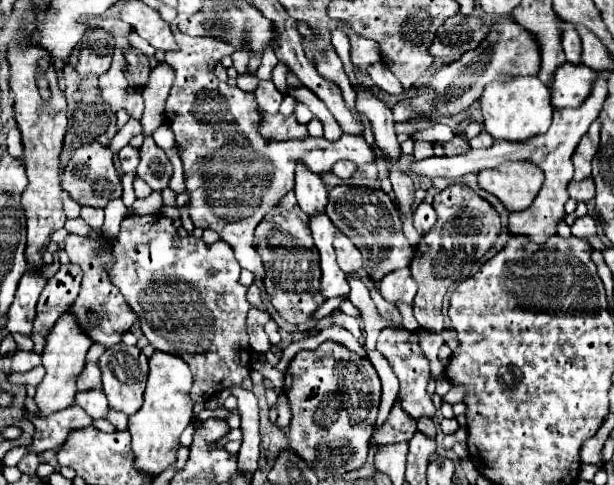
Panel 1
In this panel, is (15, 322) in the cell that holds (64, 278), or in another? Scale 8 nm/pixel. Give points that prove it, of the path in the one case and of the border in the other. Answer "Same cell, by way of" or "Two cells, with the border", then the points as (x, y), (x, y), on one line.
Two cells, with the border (30, 336), (36, 315), (36, 306), (48, 280)

